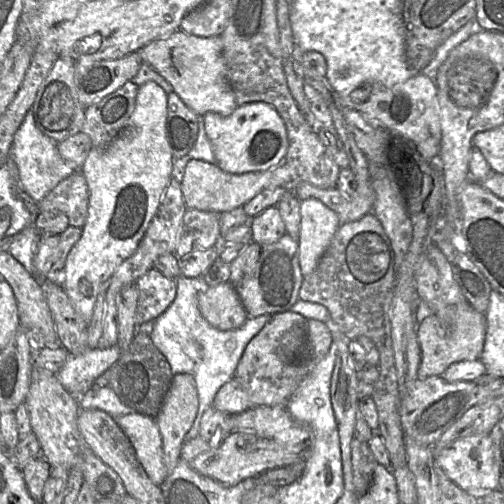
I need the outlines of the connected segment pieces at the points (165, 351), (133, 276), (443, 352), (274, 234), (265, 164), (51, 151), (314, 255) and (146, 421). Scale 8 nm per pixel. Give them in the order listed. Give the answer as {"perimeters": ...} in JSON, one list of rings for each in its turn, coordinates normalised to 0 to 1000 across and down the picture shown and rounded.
{"perimeters":[[[[357,548],[349,560],[349,591],[308,635],[298,669],[312,692],[331,712],[345,744],[373,742],[387,754],[395,806],[387,833],[369,863],[369,873],[379,873],[395,863],[399,829],[405,817],[423,806],[435,772],[464,748],[486,690],[520,655],[540,625],[492,627],[486,641],[470,653],[433,655],[405,633],[393,607],[395,579],[407,569],[401,556]]],[[[339,353],[337,365],[329,373],[317,409],[302,433],[284,472],[280,474],[268,500],[248,514],[226,540],[220,563],[210,581],[208,625],[204,641],[204,665],[194,690],[228,687],[234,677],[234,613],[230,589],[236,577],[250,565],[270,562],[276,550],[304,532],[308,516],[325,502],[347,502],[353,488],[361,454],[363,433],[373,417],[361,379],[361,353]]],[[[933,603],[907,609],[901,631],[881,639],[871,627],[843,631],[827,647],[827,673],[835,694],[829,752],[873,748],[899,722],[954,712],[964,673],[964,627],[946,619]]],[[[540,409],[496,438],[500,478],[512,484],[540,484],[569,462],[552,409]]],[[[526,202],[472,210],[452,230],[413,222],[405,232],[429,325],[446,341],[482,345],[526,339],[565,319],[573,278],[565,244],[550,218]]],[[[56,220],[28,268],[18,312],[34,331],[40,367],[71,401],[79,401],[117,361],[153,339],[145,323],[123,315],[113,288],[113,280],[89,268],[73,252],[65,222]]],[[[629,395],[597,401],[591,472],[601,550],[617,544],[679,444],[677,431]]],[[[270,817],[238,825],[228,835],[258,873],[298,952],[317,966],[333,940],[323,917],[321,869],[310,833]]]]}

